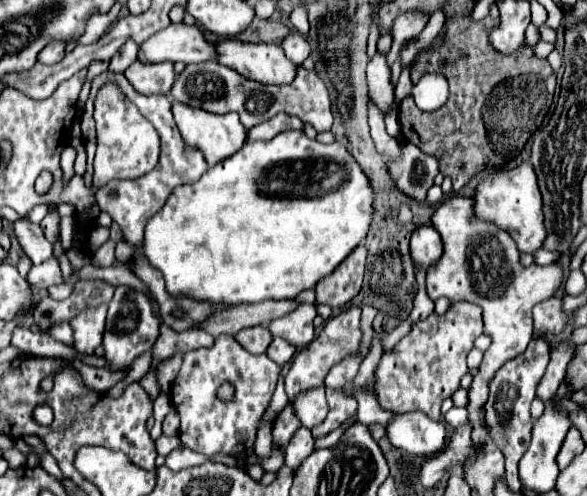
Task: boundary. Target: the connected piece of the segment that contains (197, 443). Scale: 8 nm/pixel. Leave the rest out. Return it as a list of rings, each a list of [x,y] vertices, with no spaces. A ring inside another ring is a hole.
[[[220,335],[212,347],[200,347],[188,351],[184,355],[182,369],[170,389],[172,407],[180,417],[180,441],[182,447],[214,455],[218,451],[234,453],[240,459],[240,467],[248,467],[250,463],[260,463],[264,471],[278,471],[284,465],[284,451],[272,449],[272,455],[266,459],[258,459],[252,451],[258,419],[266,411],[272,393],[276,389],[276,381],[280,375],[280,365],[270,361],[266,355],[248,353],[238,341],[230,335]],[[222,381],[232,381],[236,385],[234,401],[220,401],[216,397],[216,389]]]

